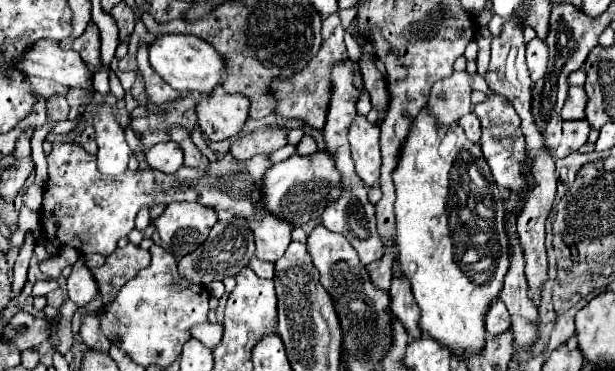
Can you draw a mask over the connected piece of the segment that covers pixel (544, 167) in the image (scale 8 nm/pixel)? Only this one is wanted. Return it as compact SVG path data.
M541 151L535 161L533 161L533 181L535 181L535 189L531 191L525 207L521 209L519 217L517 217L517 231L519 231L519 239L525 251L525 275L527 275L527 285L529 285L529 297L533 299L533 305L539 307L541 303L541 291L543 291L543 283L547 281L547 271L549 271L549 263L547 263L547 249L545 249L545 221L547 215L551 213L551 205L555 199L555 159L549 151Z

